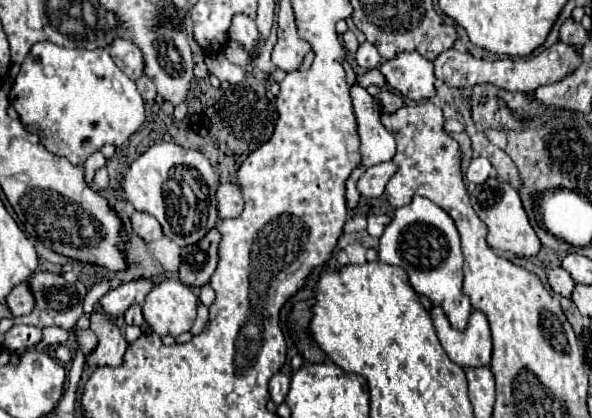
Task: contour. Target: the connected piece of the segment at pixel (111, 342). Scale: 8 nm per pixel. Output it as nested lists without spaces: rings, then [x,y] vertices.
[[[92,313],[90,321],[90,329],[98,335],[98,347],[92,351],[92,355],[88,355],[88,363],[94,367],[122,365],[128,343],[118,331],[118,327],[104,313]]]

